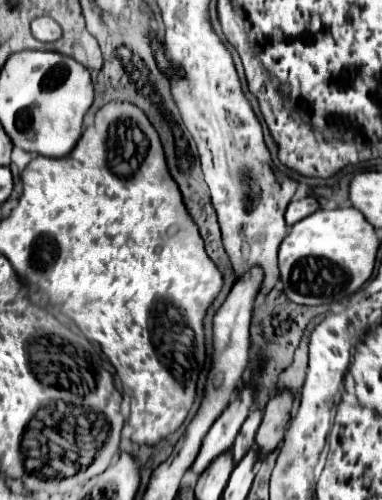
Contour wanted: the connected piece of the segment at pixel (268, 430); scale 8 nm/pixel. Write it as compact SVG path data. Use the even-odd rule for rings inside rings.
M278 391L270 397L262 425L256 433L256 451L264 459L268 453L272 453L278 443L284 439L284 431L288 429L288 421L292 415L292 395L288 391Z

